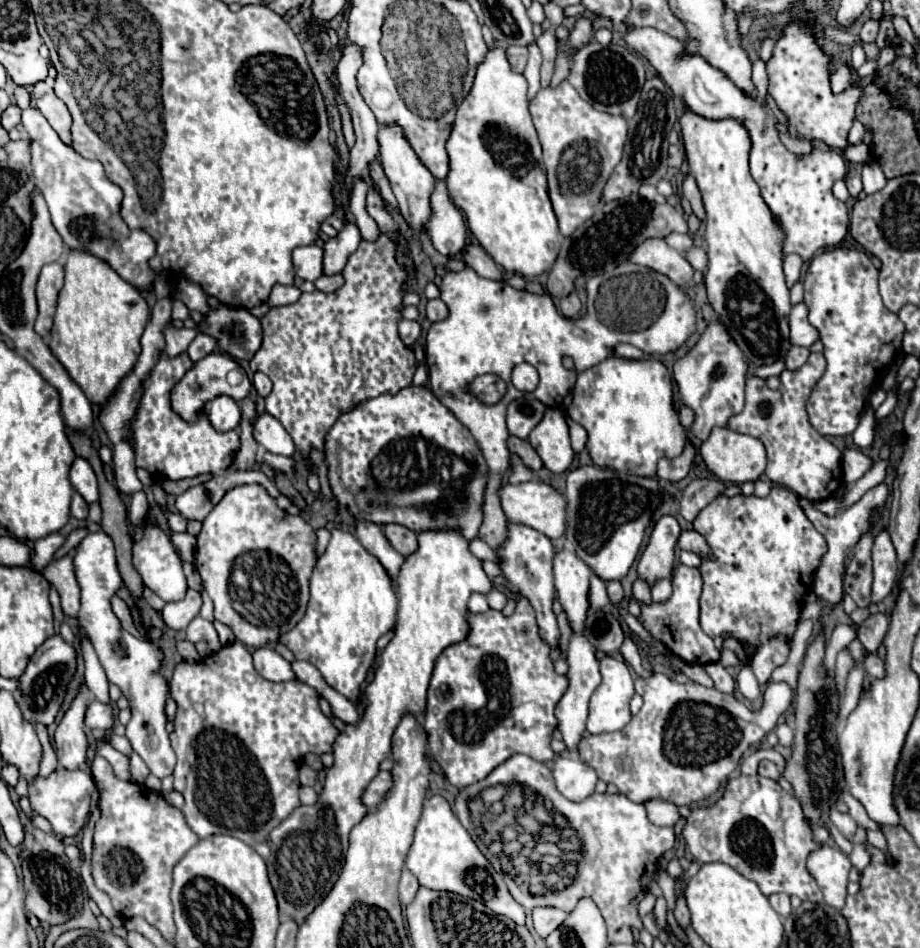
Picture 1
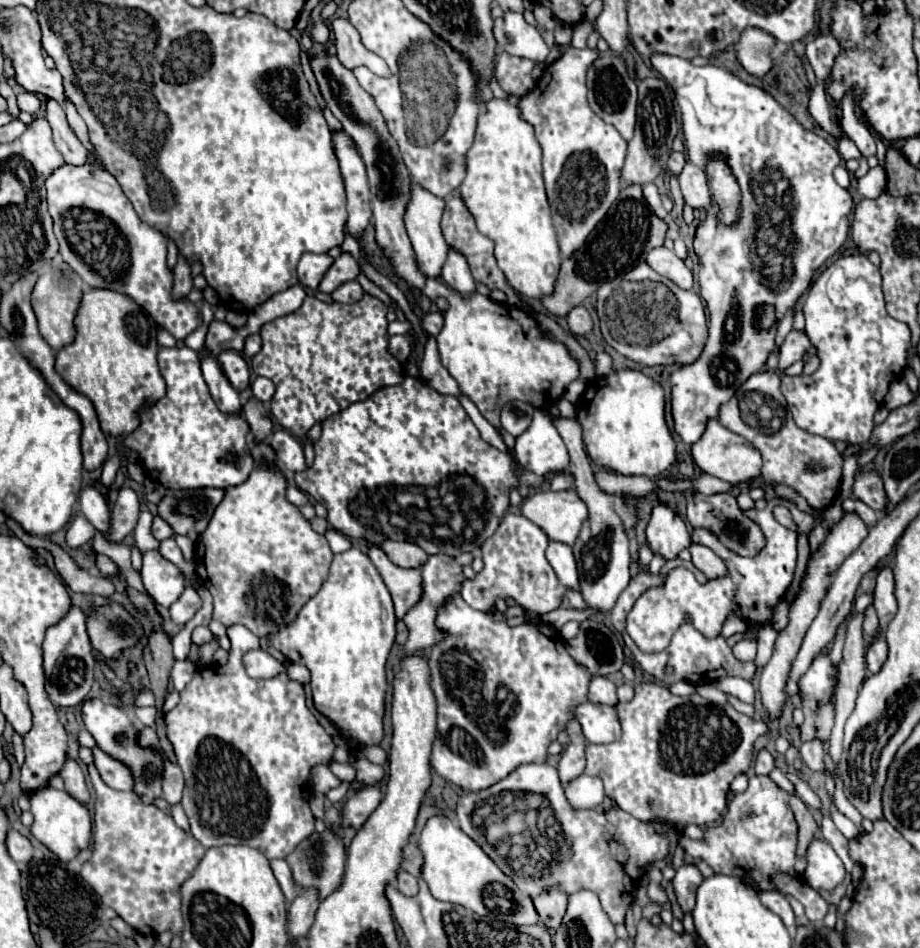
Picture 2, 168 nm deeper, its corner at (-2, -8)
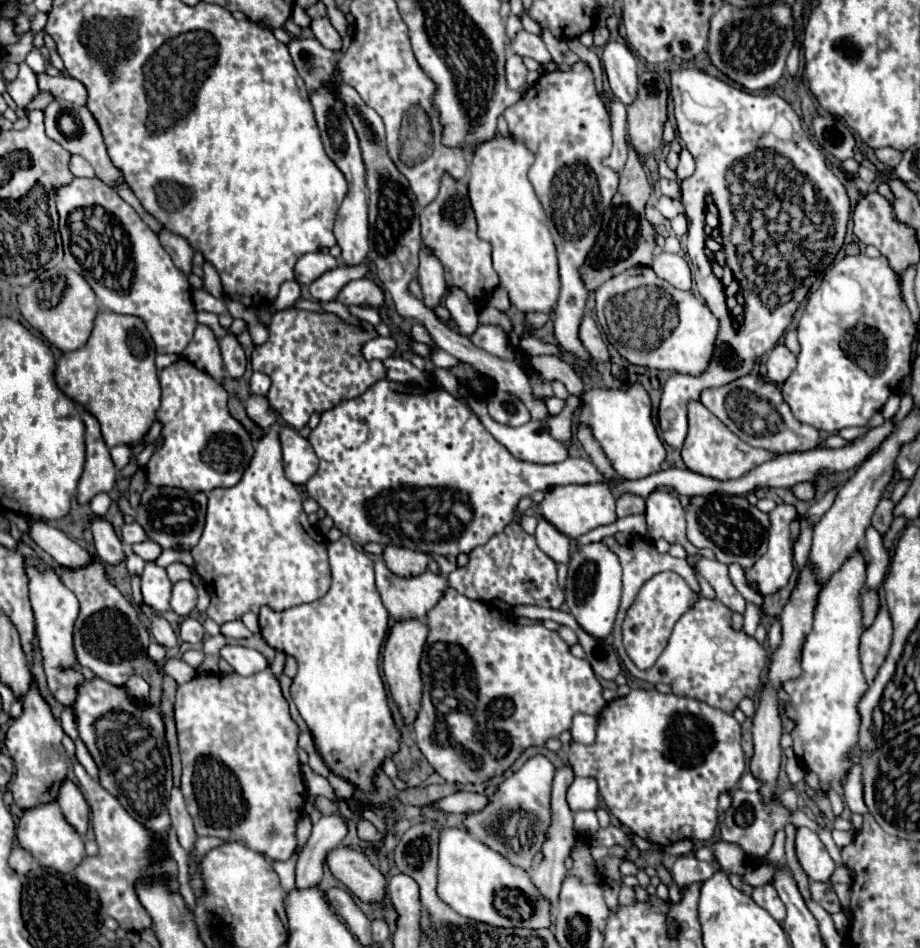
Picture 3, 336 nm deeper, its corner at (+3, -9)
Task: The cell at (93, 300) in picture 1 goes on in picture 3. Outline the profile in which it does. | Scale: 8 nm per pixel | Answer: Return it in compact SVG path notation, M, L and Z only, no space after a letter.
M100 312L86 346L66 352L58 360L58 388L100 422L108 448L118 444L140 444L156 420L160 408L160 382L154 356L152 338L140 318Z

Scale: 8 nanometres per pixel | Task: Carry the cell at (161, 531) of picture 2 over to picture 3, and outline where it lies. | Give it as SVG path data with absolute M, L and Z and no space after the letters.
M124 524L122 526L122 542L124 544L136 544L136 542L144 542L148 540L148 536L144 534L142 526L140 524Z

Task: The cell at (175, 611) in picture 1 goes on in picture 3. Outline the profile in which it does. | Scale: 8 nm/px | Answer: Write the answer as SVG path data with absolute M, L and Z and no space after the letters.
M180 580L172 586L172 610L180 616L188 616L196 608L196 588L190 580Z

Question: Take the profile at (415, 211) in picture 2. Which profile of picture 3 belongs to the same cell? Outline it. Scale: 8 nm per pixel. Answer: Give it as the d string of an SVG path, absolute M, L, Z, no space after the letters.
M424 248L420 252L418 282L420 282L422 294L424 294L424 298L422 298L424 306L428 306L430 310L440 306L440 302L442 302L442 298L446 294L444 270L442 270L440 262L436 262L436 258L432 258L432 254L424 254Z

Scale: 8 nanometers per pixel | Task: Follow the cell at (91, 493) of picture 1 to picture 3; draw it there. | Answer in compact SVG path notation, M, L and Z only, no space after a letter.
M96 518L92 522L92 534L94 534L94 546L96 546L96 552L98 556L110 564L110 566L116 566L120 564L126 554L124 554L124 546L120 542L120 538L114 534L112 526L102 520L102 518Z

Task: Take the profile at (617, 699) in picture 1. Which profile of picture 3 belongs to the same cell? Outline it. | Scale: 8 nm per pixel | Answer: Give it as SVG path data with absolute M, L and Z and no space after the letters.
M576 714L574 724L570 728L572 732L572 740L580 742L580 744L592 744L596 738L596 716L588 716L588 714Z

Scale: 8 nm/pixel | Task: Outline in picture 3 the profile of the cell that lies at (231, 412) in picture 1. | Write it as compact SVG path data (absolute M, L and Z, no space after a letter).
M204 324L196 326L194 338L182 356L188 362L192 362L196 368L202 368L208 376L212 376L216 380L224 378L224 364L222 364L222 356L220 356L218 338L210 326L204 326Z

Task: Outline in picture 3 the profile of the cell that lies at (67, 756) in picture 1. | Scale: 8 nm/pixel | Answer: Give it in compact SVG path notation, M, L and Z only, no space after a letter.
M64 780L60 792L58 792L58 806L66 818L66 822L80 834L84 836L86 830L88 830L88 816L90 816L90 808L80 792L80 788L70 782L70 780Z

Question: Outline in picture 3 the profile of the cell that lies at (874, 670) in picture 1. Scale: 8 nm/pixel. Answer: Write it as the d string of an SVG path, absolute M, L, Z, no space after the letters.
M880 608L876 622L866 628L860 640L860 662L866 680L874 680L878 668L882 666L892 642L892 620L886 608Z

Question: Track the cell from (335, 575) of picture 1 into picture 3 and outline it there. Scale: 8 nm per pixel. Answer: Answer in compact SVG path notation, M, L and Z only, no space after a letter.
M342 536L328 546L332 586L326 596L316 602L300 604L282 612L268 606L260 608L260 632L262 638L284 654L298 660L298 674L292 678L290 696L298 706L300 716L312 732L312 742L324 764L336 776L348 780L362 792L374 792L374 776L382 762L400 750L400 730L392 718L384 682L380 678L380 648L388 630L388 610L384 608L380 594L374 584L374 562L372 558L354 546L348 536Z

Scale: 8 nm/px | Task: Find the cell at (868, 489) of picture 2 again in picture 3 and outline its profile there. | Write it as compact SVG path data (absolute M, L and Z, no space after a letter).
M882 498L880 504L878 504L878 508L874 510L872 526L884 536L888 532L890 524L892 524L892 520L894 520L894 502L888 500L888 498Z

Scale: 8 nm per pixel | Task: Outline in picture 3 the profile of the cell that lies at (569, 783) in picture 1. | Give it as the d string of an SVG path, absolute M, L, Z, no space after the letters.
M574 778L568 788L568 806L572 812L596 810L598 806L598 786L594 778Z

